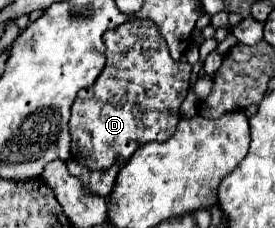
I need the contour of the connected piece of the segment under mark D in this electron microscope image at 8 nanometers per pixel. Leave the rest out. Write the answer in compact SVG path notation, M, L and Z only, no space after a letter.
M131 19L117 29L107 31L103 39L107 45L107 65L103 75L99 75L89 89L79 91L69 121L73 159L83 167L99 171L109 169L113 163L127 163L133 151L149 141L167 141L177 129L179 107L189 91L191 79L191 65L171 59L161 31L149 19Z

